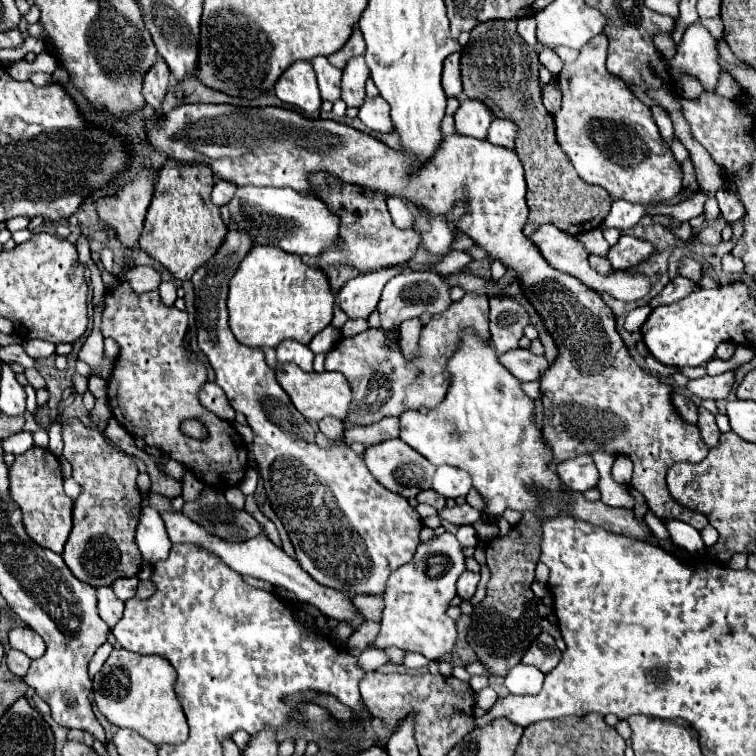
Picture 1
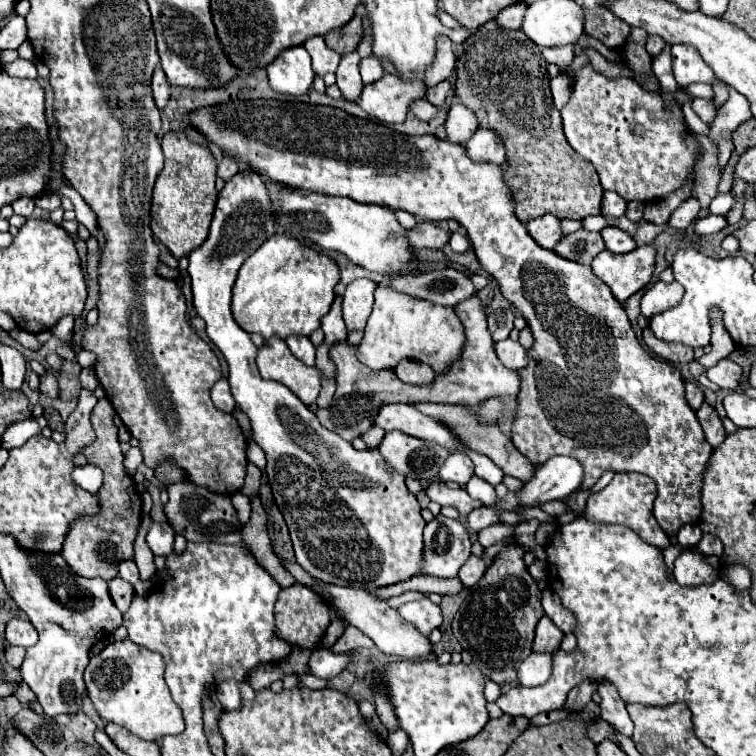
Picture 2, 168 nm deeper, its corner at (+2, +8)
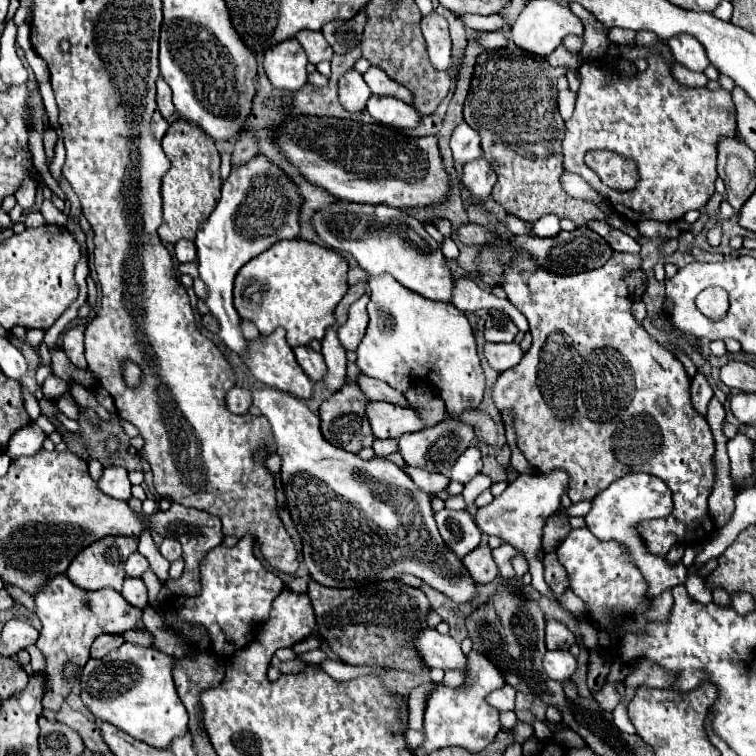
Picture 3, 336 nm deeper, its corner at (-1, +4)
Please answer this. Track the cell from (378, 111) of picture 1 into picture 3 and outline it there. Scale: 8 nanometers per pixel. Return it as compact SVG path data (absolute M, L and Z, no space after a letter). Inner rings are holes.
M370 96L366 110L377 123L390 128L414 128L420 114L394 96Z

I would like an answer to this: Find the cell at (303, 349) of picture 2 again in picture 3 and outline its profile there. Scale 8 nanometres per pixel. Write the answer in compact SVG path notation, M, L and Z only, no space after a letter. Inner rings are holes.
M296 346L294 348L294 354L296 354L296 360L302 366L302 370L314 382L322 380L324 372L326 372L326 362L324 362L324 356L320 352L314 352L310 346Z

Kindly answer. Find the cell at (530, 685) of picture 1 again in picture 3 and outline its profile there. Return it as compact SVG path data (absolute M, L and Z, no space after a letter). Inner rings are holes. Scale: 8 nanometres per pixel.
M568 650L546 652L542 666L544 666L544 672L550 680L562 682L562 680L570 678L570 674L576 670L576 658Z

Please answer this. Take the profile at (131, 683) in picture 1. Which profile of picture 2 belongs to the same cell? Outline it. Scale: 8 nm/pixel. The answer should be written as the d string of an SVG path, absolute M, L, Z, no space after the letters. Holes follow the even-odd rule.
M131 640L113 642L91 658L83 680L97 714L143 740L161 740L169 734L181 734L185 728L181 708L171 700L163 680L163 660L149 648L139 648Z

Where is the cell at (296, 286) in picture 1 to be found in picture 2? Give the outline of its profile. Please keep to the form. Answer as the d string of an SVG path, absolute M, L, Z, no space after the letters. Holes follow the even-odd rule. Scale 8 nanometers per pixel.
M275 234L239 268L233 286L233 318L245 332L257 332L265 340L273 334L279 334L283 340L293 334L309 336L329 312L337 282L339 266L333 258L301 244L289 234Z

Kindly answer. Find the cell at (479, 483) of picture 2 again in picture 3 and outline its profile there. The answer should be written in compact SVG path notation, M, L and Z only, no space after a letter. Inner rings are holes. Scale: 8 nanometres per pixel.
M478 474L478 476L474 476L468 484L464 484L462 496L464 496L464 500L466 500L466 506L472 506L474 500L476 500L476 496L480 496L480 494L482 494L484 490L488 490L490 486L492 486L492 482L490 482L490 478L484 476L484 474Z

